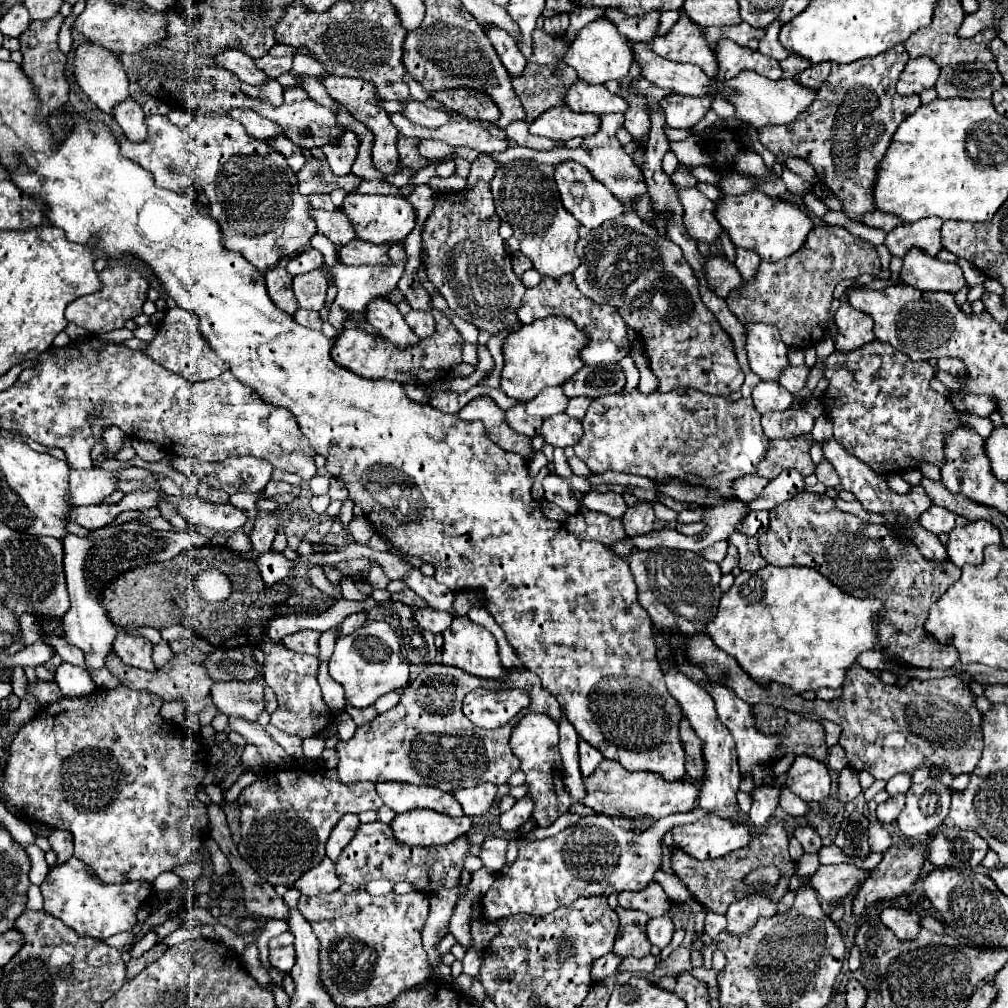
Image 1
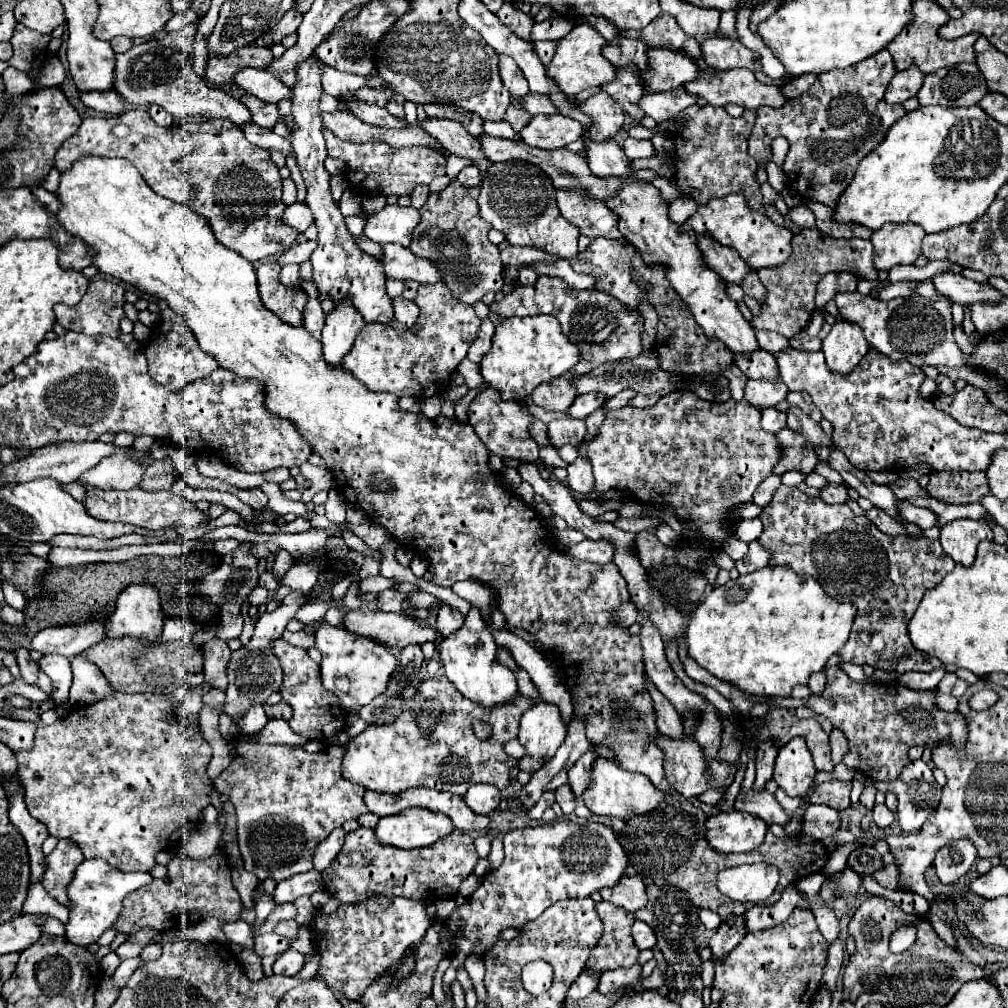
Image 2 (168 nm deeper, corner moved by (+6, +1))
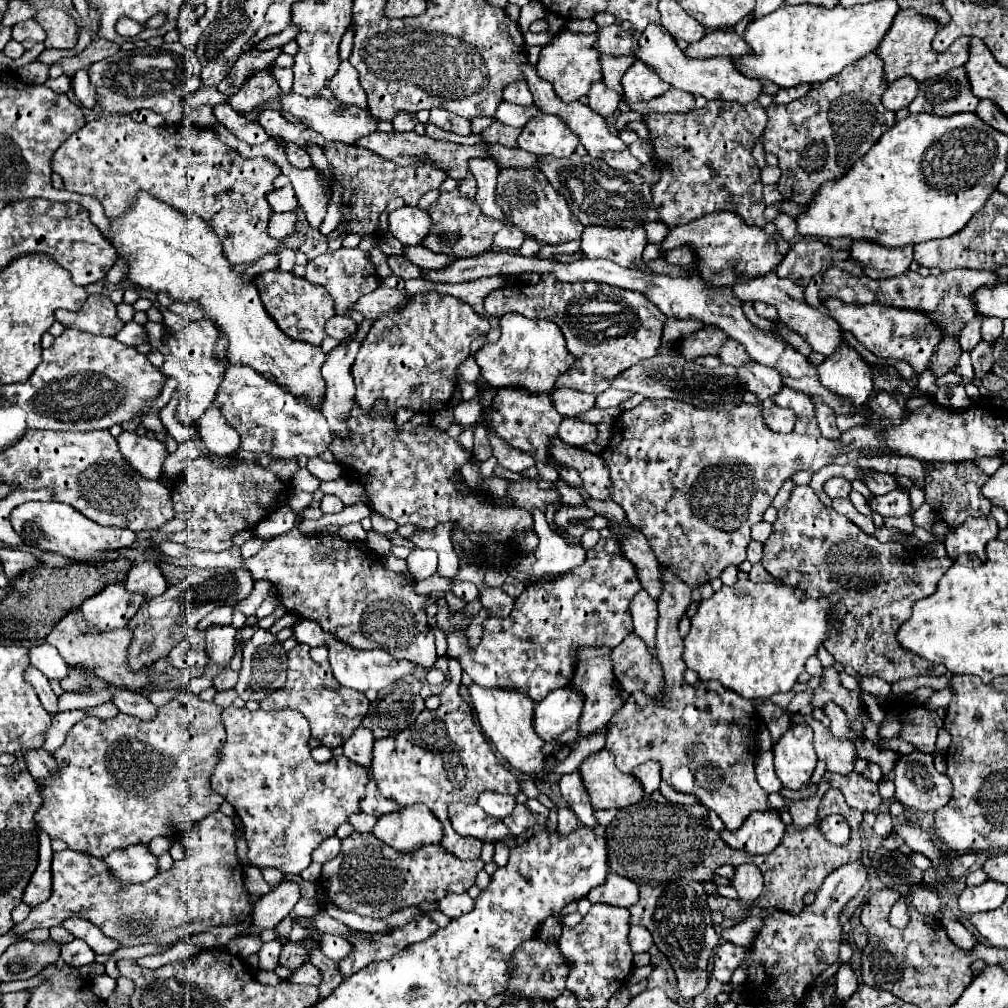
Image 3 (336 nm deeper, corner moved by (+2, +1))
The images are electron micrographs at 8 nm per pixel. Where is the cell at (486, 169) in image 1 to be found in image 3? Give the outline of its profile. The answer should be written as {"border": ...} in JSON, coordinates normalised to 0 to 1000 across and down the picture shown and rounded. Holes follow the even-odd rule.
{"border":[[[463,173],[457,181],[455,181],[455,190],[459,192],[459,194],[463,194],[463,196],[471,196],[471,177],[469,177],[469,173]]]}

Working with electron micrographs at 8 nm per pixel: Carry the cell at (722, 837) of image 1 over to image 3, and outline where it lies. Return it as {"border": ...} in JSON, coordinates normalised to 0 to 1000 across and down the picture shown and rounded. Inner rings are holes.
{"border":[[[745,806],[731,823],[717,821],[713,829],[721,839],[741,847],[763,847],[775,835],[777,825],[779,817],[771,806]]]}

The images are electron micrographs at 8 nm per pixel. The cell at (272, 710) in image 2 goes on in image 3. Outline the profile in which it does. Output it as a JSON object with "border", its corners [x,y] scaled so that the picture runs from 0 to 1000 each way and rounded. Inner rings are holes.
{"border":[[[227,700],[219,708],[225,734],[221,740],[219,756],[213,760],[209,780],[215,788],[231,798],[235,804],[243,831],[247,839],[247,853],[255,861],[275,861],[281,867],[299,867],[309,857],[311,843],[326,829],[332,827],[334,819],[344,815],[348,808],[356,806],[356,796],[362,792],[362,780],[366,768],[360,760],[348,756],[344,750],[334,750],[324,756],[313,756],[305,734],[309,730],[307,716],[295,704],[273,704],[273,706],[247,706],[245,702]]]}

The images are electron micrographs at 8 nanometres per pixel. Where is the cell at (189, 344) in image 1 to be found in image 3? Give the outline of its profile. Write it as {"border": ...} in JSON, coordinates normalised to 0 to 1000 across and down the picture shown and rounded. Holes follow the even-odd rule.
{"border":[[[193,317],[188,319],[184,327],[172,329],[166,337],[166,345],[168,351],[164,351],[164,359],[158,365],[158,369],[164,375],[174,375],[176,387],[178,387],[178,395],[180,401],[176,405],[176,417],[184,423],[191,423],[195,419],[195,415],[201,413],[201,409],[209,403],[209,395],[213,393],[221,371],[223,371],[223,361],[219,357],[215,357],[213,353],[213,341],[215,341],[215,325],[207,319],[207,317]]]}

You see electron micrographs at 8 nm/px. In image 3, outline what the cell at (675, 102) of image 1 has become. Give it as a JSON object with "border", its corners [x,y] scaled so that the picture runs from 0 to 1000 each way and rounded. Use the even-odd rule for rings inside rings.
{"border":[[[666,87],[658,95],[652,95],[644,101],[634,101],[634,103],[626,105],[626,109],[636,111],[638,115],[650,113],[650,111],[654,111],[654,113],[678,113],[678,111],[688,109],[688,107],[689,107],[689,95],[684,91],[672,89],[672,87]]]}

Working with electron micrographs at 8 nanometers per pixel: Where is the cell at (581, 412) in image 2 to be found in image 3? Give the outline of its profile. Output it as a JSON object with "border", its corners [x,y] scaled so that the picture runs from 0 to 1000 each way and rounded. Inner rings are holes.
{"border":[[[604,385],[600,387],[598,391],[592,393],[590,397],[590,403],[592,405],[606,405],[606,403],[614,403],[618,397],[626,395],[626,391],[620,391],[618,387],[610,387],[610,385]]]}

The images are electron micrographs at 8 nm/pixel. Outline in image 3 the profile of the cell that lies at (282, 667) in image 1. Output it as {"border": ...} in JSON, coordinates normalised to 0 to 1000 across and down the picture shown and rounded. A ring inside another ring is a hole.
{"border":[[[295,639],[291,645],[287,645],[287,665],[285,665],[285,677],[281,683],[269,687],[263,694],[259,694],[261,704],[277,704],[277,702],[289,702],[297,704],[309,718],[311,732],[316,732],[320,740],[332,742],[338,740],[350,724],[358,718],[358,712],[364,708],[366,694],[362,688],[354,685],[346,685],[340,681],[334,681],[330,677],[330,669],[326,665],[326,657],[314,659],[307,651],[307,641]]]}

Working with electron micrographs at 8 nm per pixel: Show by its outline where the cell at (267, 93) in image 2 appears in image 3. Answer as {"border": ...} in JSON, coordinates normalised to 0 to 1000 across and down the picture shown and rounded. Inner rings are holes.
{"border":[[[285,91],[285,93],[277,93],[275,95],[275,103],[281,111],[289,111],[293,117],[297,117],[303,125],[311,127],[313,131],[320,133],[324,139],[338,139],[342,143],[352,143],[352,139],[356,135],[368,133],[374,129],[372,119],[368,117],[366,111],[354,107],[354,105],[342,105],[334,99],[322,99],[322,97],[303,97],[297,95],[293,91]]]}

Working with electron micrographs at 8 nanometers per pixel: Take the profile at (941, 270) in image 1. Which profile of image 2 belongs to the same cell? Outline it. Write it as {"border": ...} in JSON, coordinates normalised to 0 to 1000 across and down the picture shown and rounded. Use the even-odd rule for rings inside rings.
{"border":[[[928,272],[926,282],[932,292],[943,296],[949,302],[991,302],[995,298],[995,292],[989,290],[981,280],[969,282],[965,278],[959,278],[951,272]]]}

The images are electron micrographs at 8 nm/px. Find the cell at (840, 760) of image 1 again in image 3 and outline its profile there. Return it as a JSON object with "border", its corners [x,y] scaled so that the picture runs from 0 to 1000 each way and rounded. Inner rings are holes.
{"border":[[[822,698],[822,700],[818,702],[818,708],[820,708],[822,714],[824,714],[824,728],[826,728],[826,732],[840,732],[840,734],[844,734],[846,738],[852,736],[852,730],[842,722],[840,712],[838,712],[838,706],[832,704],[832,700]]]}

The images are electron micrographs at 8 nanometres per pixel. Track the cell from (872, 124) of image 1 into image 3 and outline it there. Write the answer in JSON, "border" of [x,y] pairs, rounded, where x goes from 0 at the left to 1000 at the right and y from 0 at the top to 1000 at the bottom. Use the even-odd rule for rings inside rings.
{"border":[[[862,54],[854,58],[854,62],[840,65],[834,73],[830,73],[830,77],[822,77],[822,81],[813,81],[811,85],[805,85],[805,89],[797,97],[777,105],[765,103],[761,107],[763,121],[753,139],[757,141],[759,151],[771,153],[773,157],[775,177],[771,185],[779,198],[787,198],[791,202],[801,204],[818,181],[836,177],[842,171],[842,167],[852,157],[856,157],[858,151],[888,123],[888,111],[874,105],[874,95],[878,89],[880,89],[880,79],[876,69],[876,60],[870,54]]]}

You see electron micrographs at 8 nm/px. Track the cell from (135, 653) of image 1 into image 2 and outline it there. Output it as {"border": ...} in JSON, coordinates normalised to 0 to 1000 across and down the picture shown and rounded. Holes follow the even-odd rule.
{"border":[[[126,581],[116,591],[116,603],[108,613],[106,633],[144,633],[154,637],[160,629],[160,595],[154,581]]]}

